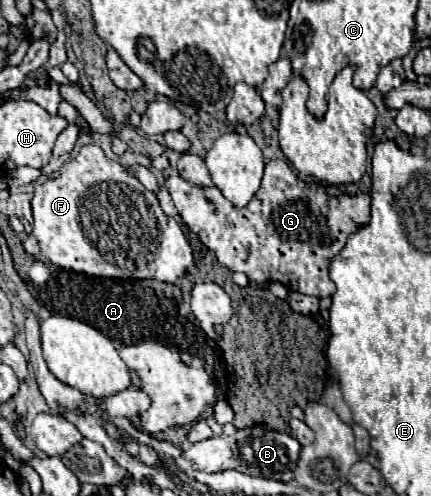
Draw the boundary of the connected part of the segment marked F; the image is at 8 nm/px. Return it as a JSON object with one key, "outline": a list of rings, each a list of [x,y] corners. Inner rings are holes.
{"outline":[[[98,145],[82,147],[80,155],[66,163],[66,169],[46,179],[42,185],[36,185],[32,207],[34,207],[32,235],[38,241],[40,255],[58,267],[94,277],[114,279],[156,277],[158,281],[174,283],[178,277],[186,273],[190,263],[194,263],[192,247],[184,237],[178,221],[174,217],[168,217],[160,209],[156,195],[148,191],[122,165],[110,161]]]}

